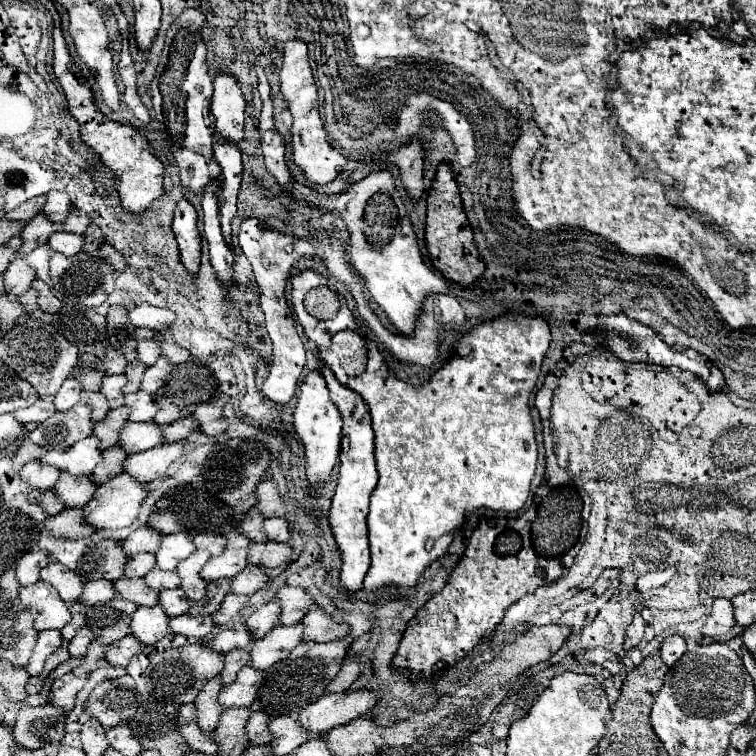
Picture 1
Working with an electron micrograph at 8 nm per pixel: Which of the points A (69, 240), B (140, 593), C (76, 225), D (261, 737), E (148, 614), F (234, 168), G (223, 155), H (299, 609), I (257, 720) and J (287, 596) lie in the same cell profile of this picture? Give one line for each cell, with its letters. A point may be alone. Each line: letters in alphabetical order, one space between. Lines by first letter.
A
B
C
D I
E
F G
H J

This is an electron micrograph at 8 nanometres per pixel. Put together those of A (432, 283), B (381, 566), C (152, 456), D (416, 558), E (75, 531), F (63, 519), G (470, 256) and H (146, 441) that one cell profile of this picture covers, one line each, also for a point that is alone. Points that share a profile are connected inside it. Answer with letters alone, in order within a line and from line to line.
A
B D
C
E F
G
H

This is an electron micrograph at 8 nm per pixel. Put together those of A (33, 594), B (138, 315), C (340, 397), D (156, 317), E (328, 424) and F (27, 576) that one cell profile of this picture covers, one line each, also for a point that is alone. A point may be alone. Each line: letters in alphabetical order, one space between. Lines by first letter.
A
B D
C
E
F

